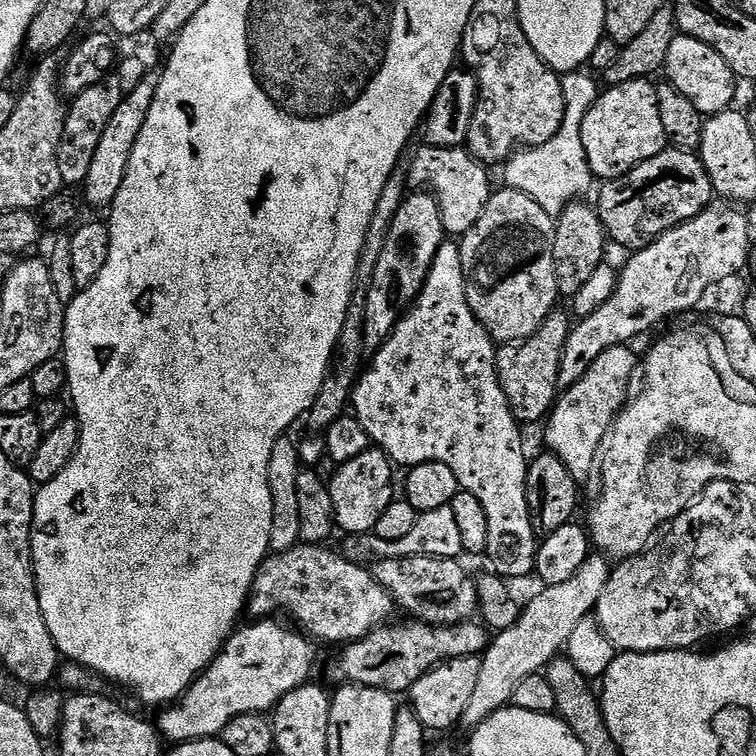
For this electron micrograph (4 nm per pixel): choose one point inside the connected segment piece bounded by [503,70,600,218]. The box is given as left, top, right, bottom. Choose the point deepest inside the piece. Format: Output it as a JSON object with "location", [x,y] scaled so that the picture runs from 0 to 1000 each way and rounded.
{"location":[734,230]}

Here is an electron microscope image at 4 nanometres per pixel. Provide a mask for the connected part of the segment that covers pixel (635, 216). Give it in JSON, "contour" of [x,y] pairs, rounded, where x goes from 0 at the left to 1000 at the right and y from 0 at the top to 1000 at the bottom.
{"contour":[[[888,193],[795,249],[799,250],[794,254],[791,279],[803,316],[829,331],[845,331],[865,321],[876,310],[929,283],[944,265],[939,230],[934,230],[925,205]]]}

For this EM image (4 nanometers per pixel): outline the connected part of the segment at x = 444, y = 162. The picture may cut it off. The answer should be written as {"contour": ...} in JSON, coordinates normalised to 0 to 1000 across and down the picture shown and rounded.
{"contour":[[[561,193],[546,209],[545,224],[538,224],[537,238],[546,250],[570,253],[582,274],[589,308],[598,315],[611,315],[627,294],[638,288],[638,278],[643,278],[652,257],[653,245],[646,239],[646,228],[647,224],[614,196]]]}

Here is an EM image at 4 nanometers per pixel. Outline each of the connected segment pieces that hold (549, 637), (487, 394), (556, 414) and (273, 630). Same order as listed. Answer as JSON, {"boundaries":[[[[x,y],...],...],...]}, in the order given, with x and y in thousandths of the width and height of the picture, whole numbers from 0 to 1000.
{"boundaries":[[[[779,733],[759,765],[738,775],[716,776],[716,783],[700,799],[692,800],[685,823],[680,823],[680,828],[668,836],[656,836],[649,843],[646,858],[635,868],[638,886],[627,907],[627,918],[614,940],[611,958],[616,960],[615,964],[627,964],[643,955],[648,944],[673,935],[685,906],[696,902],[696,897],[716,893],[750,858],[754,839],[759,839],[765,823],[787,811],[788,799],[796,791],[796,780],[802,780],[807,771],[811,755],[806,737]]],[[[590,320],[579,331],[579,336],[569,352],[569,362],[558,378],[556,390],[550,393],[548,406],[536,413],[534,419],[529,422],[526,431],[521,431],[516,447],[511,447],[507,458],[496,462],[493,471],[497,472],[493,476],[491,472],[489,480],[480,488],[476,501],[471,504],[471,515],[466,519],[463,540],[470,549],[471,557],[479,563],[479,569],[484,569],[488,583],[496,591],[507,595],[520,615],[529,616],[529,614],[534,614],[533,616],[544,616],[546,614],[557,614],[558,611],[585,611],[590,616],[595,616],[595,622],[601,622],[601,632],[606,632],[610,647],[627,653],[627,659],[632,659],[632,664],[638,664],[638,675],[643,675],[643,692],[648,694],[643,741],[647,741],[656,750],[652,751],[655,761],[663,765],[698,761],[702,763],[709,754],[709,728],[712,724],[712,708],[709,709],[709,704],[712,705],[712,698],[706,692],[705,673],[704,677],[698,673],[698,660],[701,660],[698,616],[701,608],[700,604],[693,604],[693,577],[688,573],[690,562],[684,556],[683,549],[675,542],[672,528],[664,516],[661,501],[656,493],[656,462],[657,456],[653,454],[651,443],[640,435],[640,430],[626,415],[624,407],[619,402],[608,324],[603,320]]],[[[819,455],[811,460],[804,460],[802,468],[791,468],[791,474],[786,474],[786,479],[780,484],[780,489],[775,489],[775,495],[770,495],[770,500],[763,508],[757,509],[737,528],[735,538],[730,541],[724,552],[722,562],[725,567],[720,571],[720,582],[724,597],[730,598],[749,616],[749,622],[754,622],[754,627],[763,638],[772,638],[772,634],[783,624],[783,612],[790,612],[791,604],[796,598],[796,589],[800,586],[807,567],[815,558],[815,552],[825,544],[827,534],[833,528],[833,517],[831,519],[831,507],[836,503],[836,496],[844,492],[844,471],[836,467],[835,459]]],[[[344,817],[329,831],[308,835],[286,872],[261,894],[254,909],[205,950],[213,975],[218,980],[228,979],[229,985],[290,975],[317,946],[358,943],[378,918],[409,903],[418,884],[419,853],[390,829],[380,831],[370,823],[365,817]]]]}

